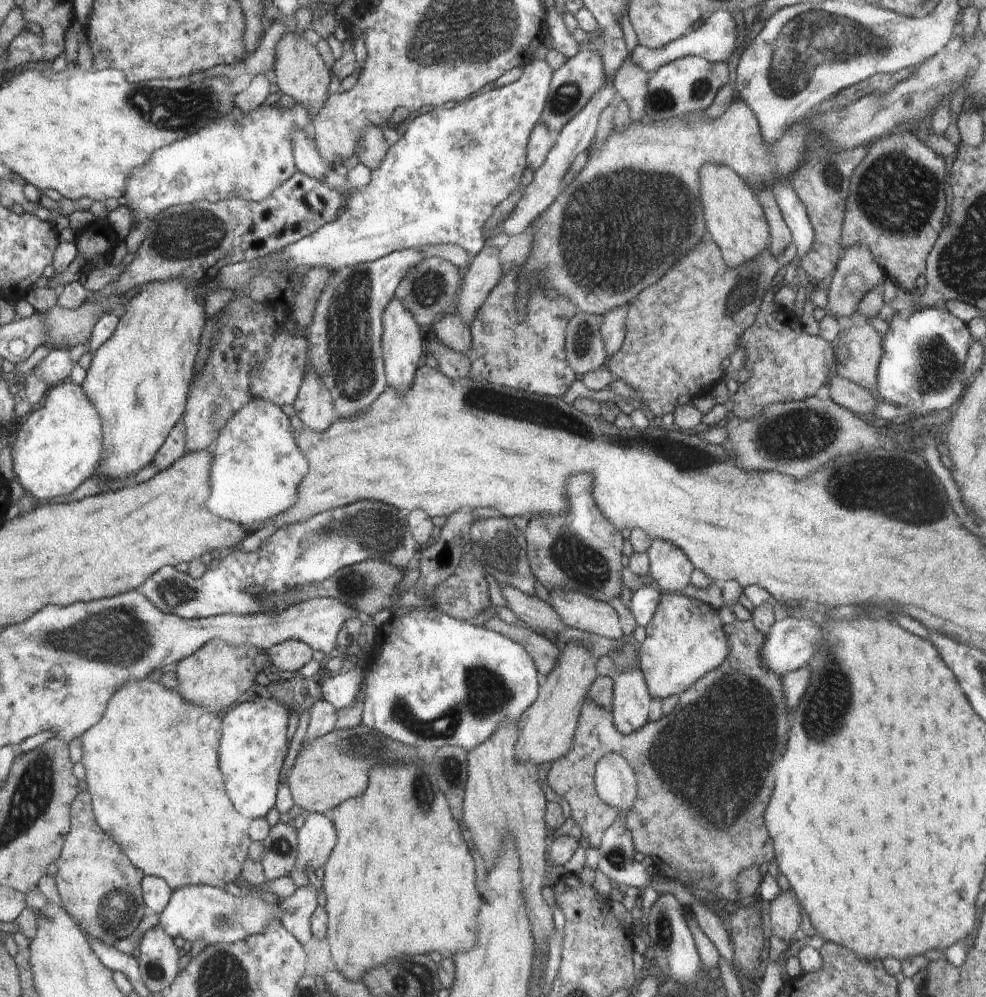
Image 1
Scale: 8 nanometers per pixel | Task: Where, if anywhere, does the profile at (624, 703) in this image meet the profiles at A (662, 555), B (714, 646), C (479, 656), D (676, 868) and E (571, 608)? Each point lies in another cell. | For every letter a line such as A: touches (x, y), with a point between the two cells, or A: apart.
A: apart
B: touches (641, 670)
C: apart
D: touches (618, 728)
E: apart

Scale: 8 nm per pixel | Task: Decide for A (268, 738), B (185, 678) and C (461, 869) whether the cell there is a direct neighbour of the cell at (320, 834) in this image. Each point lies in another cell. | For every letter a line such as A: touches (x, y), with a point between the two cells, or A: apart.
A: apart
B: apart
C: touches (337, 838)

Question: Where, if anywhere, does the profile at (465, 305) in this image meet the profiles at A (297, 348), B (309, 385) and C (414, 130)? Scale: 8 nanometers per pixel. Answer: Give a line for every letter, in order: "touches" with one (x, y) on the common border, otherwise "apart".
A: apart
B: apart
C: touches (477, 251)

